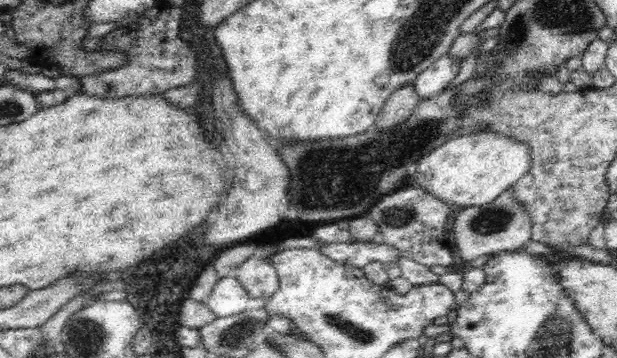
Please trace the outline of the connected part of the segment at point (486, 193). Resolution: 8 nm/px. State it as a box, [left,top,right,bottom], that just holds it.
[412,133,531,208]

